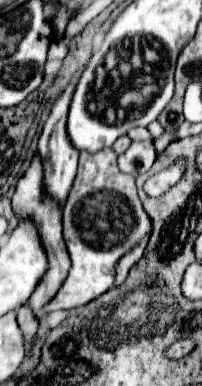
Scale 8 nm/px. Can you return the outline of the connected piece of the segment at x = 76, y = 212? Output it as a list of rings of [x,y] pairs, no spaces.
[[[103,148],[97,154],[81,152],[79,172],[77,172],[75,184],[71,188],[69,200],[65,204],[65,216],[63,216],[63,238],[65,238],[65,244],[69,248],[73,266],[69,270],[69,276],[67,276],[65,284],[61,286],[61,292],[43,308],[43,312],[79,308],[79,306],[89,304],[91,300],[95,300],[103,292],[107,292],[115,282],[115,264],[117,264],[117,260],[121,256],[125,256],[125,252],[133,250],[149,232],[151,232],[151,220],[149,220],[147,212],[143,210],[141,200],[137,196],[135,178],[129,176],[129,174],[123,174],[117,168],[115,150],[113,148]]]

